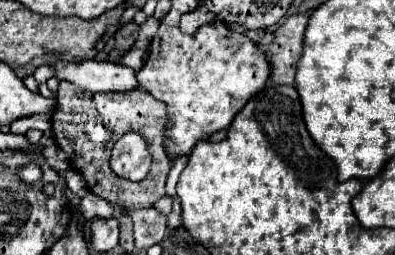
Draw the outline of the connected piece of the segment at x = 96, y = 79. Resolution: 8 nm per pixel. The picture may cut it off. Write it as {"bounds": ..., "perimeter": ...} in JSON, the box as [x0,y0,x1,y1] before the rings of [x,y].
{"bounds":[56,61,138,91],"perimeter":[[[82,61],[82,63],[56,63],[56,77],[66,79],[88,91],[134,91],[138,89],[136,71],[126,65]]]}

